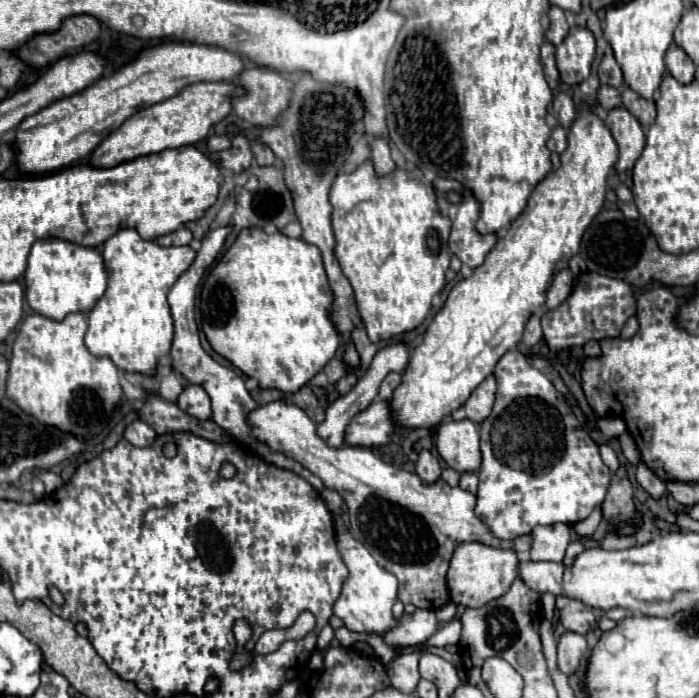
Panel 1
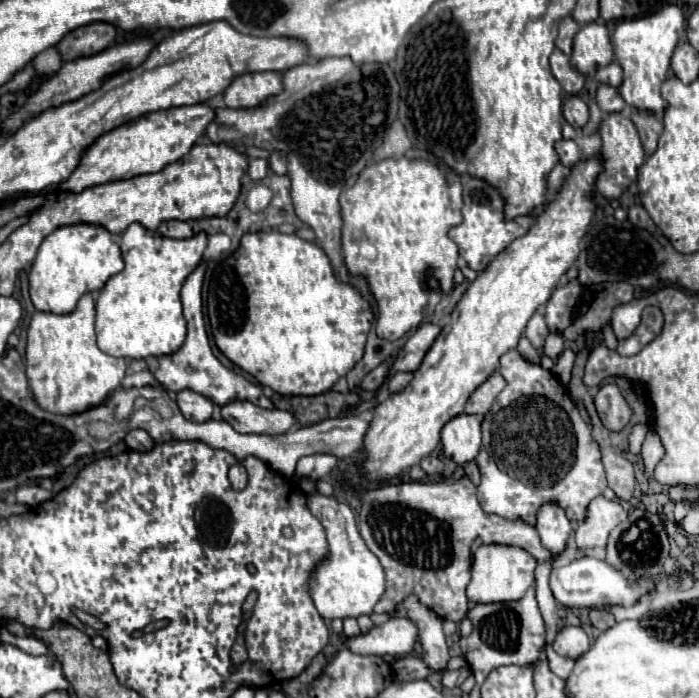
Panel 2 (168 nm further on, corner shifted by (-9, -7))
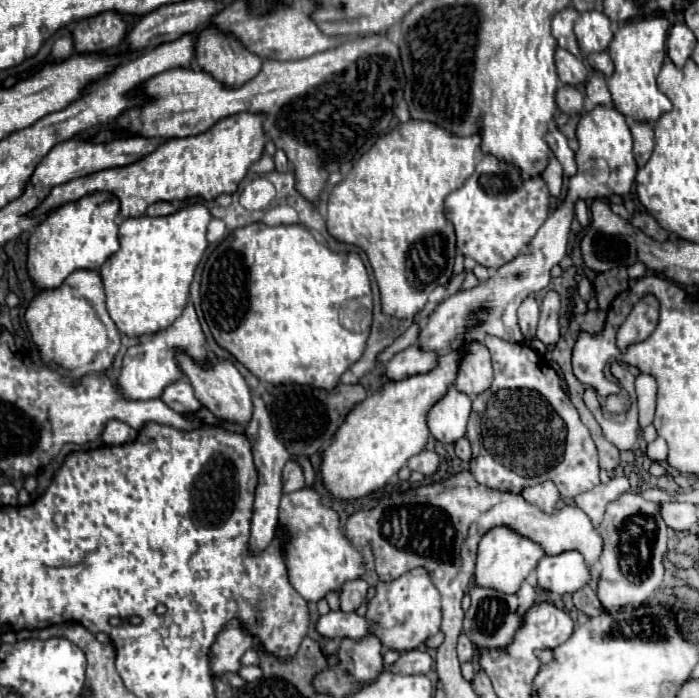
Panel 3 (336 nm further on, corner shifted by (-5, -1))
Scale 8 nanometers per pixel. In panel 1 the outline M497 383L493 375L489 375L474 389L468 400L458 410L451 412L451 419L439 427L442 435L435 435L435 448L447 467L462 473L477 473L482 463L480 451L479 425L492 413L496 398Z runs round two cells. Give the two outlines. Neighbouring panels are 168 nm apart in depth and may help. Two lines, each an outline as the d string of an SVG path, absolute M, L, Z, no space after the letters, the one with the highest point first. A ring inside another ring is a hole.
M489 375L474 389L468 400L458 410L451 412L451 420L468 419L481 425L492 413L496 398L497 383L493 375Z
M464 419L462 421L448 420L439 427L442 435L435 435L435 448L441 459L447 467L454 471L462 473L477 473L482 463L482 454L480 451L479 425L473 421Z

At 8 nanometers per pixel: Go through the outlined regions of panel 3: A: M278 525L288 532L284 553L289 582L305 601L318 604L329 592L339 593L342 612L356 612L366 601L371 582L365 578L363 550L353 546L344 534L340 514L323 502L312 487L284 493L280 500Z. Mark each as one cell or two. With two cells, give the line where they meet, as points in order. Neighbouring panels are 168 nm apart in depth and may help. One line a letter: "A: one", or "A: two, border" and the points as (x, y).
A: two, border (364, 578), (347, 581), (340, 588), (339, 593)

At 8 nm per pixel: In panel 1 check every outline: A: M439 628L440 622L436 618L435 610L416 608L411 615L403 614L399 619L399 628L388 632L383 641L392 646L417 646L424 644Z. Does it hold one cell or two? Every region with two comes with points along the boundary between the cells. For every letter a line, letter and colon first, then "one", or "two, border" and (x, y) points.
A: one

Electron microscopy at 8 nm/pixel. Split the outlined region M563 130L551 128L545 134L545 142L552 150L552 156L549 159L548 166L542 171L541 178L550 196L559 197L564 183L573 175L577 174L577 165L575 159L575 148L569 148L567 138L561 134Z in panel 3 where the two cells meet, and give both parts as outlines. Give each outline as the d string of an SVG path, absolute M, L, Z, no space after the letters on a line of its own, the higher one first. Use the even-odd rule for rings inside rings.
M551 128L545 134L545 142L547 142L549 148L552 150L554 158L560 162L563 167L564 181L568 181L573 175L577 174L577 165L575 159L575 148L569 148L569 142L567 138L561 134L563 130L558 128Z
M552 155L549 159L548 166L542 171L541 178L545 181L545 185L550 196L559 197L564 186L563 167L560 162Z

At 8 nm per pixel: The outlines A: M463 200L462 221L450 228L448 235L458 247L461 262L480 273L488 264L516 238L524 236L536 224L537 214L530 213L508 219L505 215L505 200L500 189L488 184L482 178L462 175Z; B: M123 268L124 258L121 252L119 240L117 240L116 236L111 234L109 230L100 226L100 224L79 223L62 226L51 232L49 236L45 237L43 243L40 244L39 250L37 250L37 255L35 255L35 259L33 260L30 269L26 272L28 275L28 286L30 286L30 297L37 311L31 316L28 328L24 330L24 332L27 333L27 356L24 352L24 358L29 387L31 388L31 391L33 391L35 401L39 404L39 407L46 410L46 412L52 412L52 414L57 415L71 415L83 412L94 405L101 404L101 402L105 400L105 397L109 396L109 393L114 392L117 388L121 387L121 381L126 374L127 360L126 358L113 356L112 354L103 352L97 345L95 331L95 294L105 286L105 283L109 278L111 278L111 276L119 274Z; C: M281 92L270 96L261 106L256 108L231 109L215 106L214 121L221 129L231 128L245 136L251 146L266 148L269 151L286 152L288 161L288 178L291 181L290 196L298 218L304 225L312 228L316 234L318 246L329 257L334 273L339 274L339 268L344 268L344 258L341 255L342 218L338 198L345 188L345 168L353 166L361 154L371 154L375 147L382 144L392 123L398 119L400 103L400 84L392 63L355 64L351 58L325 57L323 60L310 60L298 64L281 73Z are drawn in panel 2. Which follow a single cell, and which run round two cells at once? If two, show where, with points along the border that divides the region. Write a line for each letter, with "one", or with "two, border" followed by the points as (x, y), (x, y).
A: one
B: two, border (94, 294), (91, 291), (87, 291), (76, 302), (74, 308), (67, 313), (37, 311)
C: one

